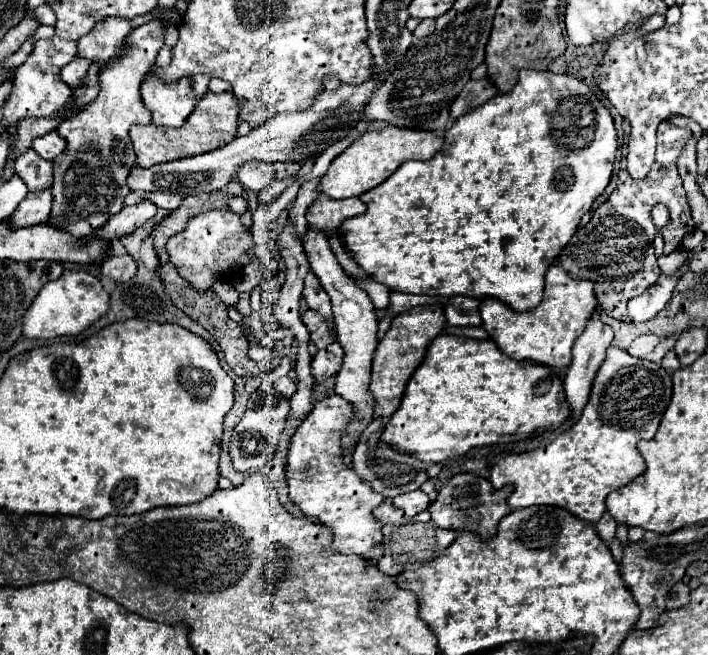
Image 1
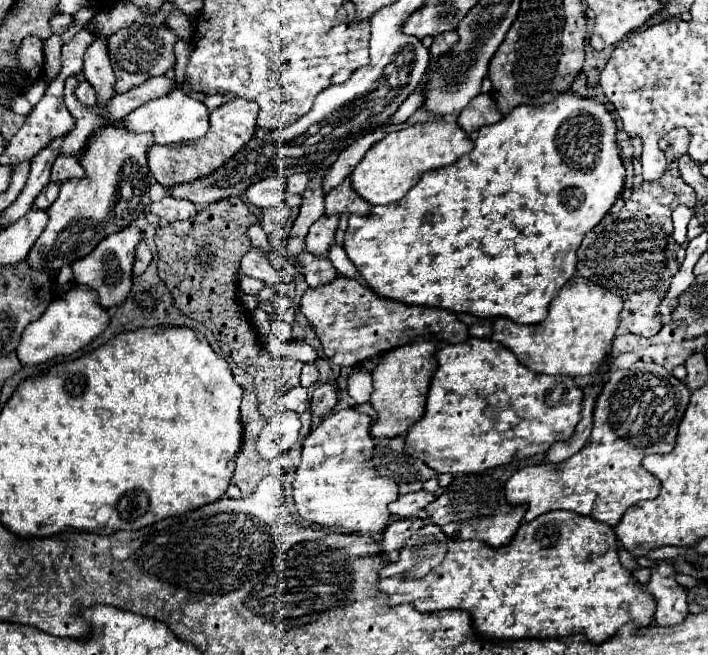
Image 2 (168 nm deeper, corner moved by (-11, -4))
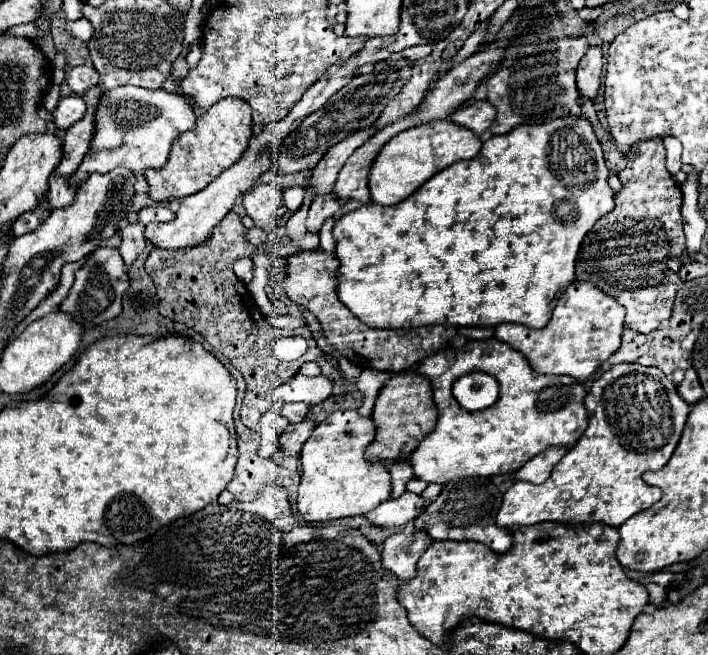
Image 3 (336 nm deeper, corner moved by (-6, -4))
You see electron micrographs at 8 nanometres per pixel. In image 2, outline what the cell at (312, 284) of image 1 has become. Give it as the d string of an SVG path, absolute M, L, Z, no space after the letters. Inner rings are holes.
M307 248L297 256L297 266L301 268L301 274L305 276L305 282L311 288L323 286L337 276L337 270L331 266L329 258L319 258L319 256L311 254Z

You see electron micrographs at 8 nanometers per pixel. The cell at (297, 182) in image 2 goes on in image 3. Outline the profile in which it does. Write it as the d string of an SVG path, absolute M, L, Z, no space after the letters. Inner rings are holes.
M292 186L292 188L286 188L284 190L284 206L292 212L296 212L300 208L304 200L304 188L302 186Z

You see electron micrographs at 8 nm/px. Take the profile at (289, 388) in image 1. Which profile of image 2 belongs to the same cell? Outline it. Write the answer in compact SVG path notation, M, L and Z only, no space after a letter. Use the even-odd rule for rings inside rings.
M297 386L289 394L285 394L281 398L281 402L283 402L283 406L287 410L293 410L297 414L303 414L309 408L309 390L303 388L303 386Z

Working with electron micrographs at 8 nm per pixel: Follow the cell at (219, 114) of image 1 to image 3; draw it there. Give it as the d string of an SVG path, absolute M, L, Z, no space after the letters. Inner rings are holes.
M224 98L216 102L198 118L198 130L180 136L178 144L172 146L170 160L164 168L146 170L150 196L156 202L168 202L172 198L184 198L206 188L218 174L230 168L246 150L252 138L252 110L246 100Z

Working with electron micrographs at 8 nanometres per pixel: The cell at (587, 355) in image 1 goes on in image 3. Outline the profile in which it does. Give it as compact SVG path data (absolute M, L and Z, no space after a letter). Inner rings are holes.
M558 446L558 448L546 448L540 456L534 456L532 460L528 460L518 472L516 478L518 480L528 480L534 484L542 484L546 482L546 478L552 474L554 466L558 464L558 460L568 452L568 448Z

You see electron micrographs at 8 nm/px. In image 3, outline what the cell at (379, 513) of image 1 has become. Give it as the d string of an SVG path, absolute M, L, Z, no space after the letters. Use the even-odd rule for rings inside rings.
M424 530L412 534L392 534L382 542L382 566L394 572L400 580L410 580L416 572L416 562L432 544L432 538Z

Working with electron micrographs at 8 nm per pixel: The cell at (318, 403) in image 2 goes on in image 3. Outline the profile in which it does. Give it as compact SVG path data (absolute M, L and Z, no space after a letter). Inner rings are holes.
M308 414L302 422L294 424L294 426L288 426L286 432L282 434L282 440L280 440L280 448L286 452L286 454L300 454L302 450L302 444L310 438L312 430L316 426L316 420L312 418L312 414Z

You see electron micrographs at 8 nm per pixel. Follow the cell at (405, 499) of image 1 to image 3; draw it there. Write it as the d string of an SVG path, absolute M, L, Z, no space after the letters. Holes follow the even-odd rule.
M404 492L400 498L388 498L366 514L376 526L404 526L424 510L424 498L414 492Z

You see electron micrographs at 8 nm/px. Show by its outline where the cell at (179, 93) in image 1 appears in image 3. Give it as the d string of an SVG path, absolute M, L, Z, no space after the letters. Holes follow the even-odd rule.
M120 86L116 90L106 90L96 110L92 148L84 156L82 166L72 174L70 182L80 184L92 172L104 174L116 166L128 166L136 174L144 172L146 168L162 168L178 134L192 130L194 122L196 114L192 106L176 92L170 94L164 88L146 90L140 86Z

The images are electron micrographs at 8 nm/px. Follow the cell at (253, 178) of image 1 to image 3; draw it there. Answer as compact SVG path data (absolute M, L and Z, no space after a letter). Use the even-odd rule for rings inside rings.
M260 184L244 194L244 208L256 226L266 232L274 232L274 212L282 204L282 188L276 184Z

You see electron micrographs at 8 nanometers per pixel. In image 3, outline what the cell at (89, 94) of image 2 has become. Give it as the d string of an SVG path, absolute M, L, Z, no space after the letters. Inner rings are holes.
M68 96L68 98L60 98L56 114L54 114L54 122L58 128L70 128L74 122L78 122L86 112L86 104L80 96Z

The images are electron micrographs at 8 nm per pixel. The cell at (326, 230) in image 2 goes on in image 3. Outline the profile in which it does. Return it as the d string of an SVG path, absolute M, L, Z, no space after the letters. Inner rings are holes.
M322 194L322 196L316 196L310 210L308 210L308 220L306 220L306 228L312 232L312 234L318 234L318 230L322 228L322 224L326 222L326 218L334 216L340 206L344 202L342 200L336 200L334 194Z

